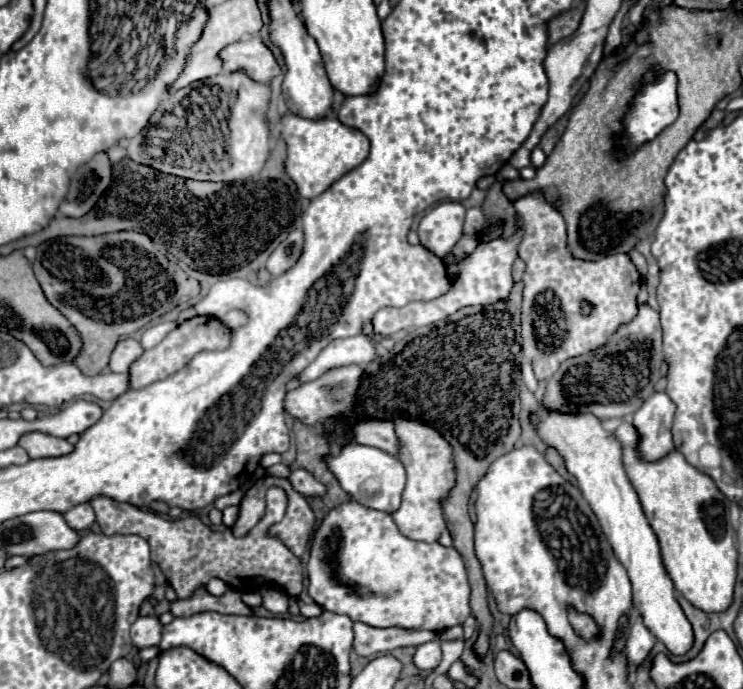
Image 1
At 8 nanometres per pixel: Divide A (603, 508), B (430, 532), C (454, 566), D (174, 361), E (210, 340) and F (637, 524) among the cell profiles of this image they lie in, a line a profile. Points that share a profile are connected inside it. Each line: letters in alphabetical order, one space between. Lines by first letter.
A F
B
C
D E

